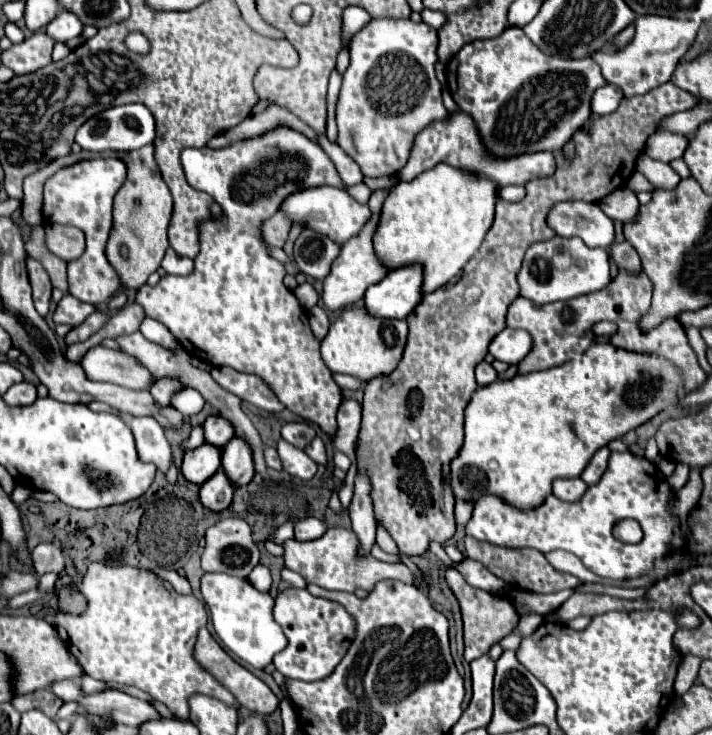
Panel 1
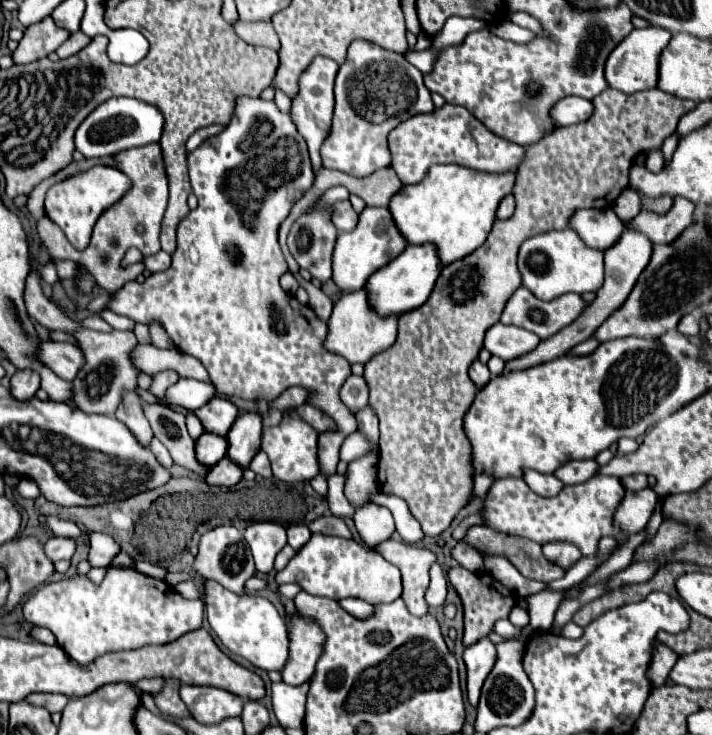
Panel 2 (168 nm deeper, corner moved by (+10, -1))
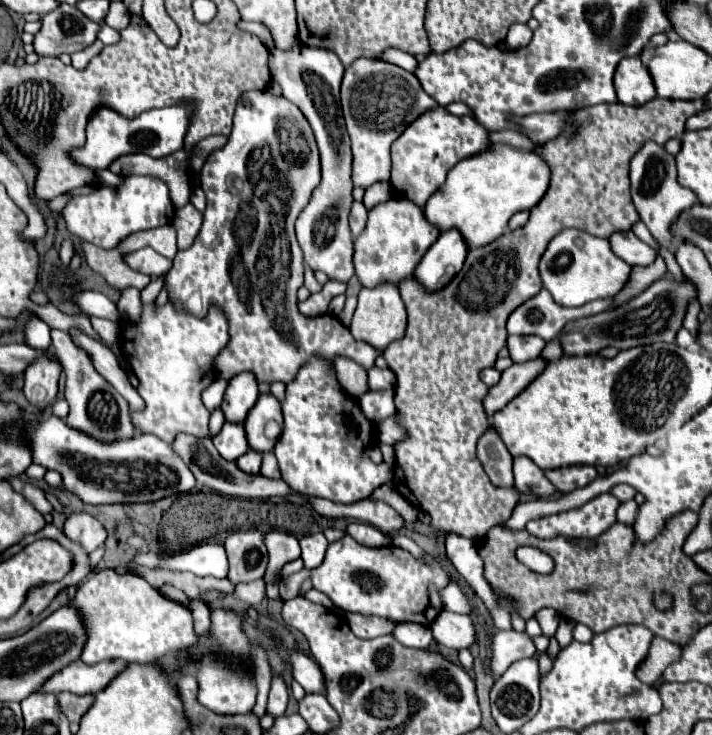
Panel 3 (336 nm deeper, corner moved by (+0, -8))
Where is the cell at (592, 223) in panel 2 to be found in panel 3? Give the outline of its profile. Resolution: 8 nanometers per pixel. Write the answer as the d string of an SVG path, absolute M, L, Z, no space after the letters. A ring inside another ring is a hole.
M628 230L626 234L612 234L610 244L612 244L614 254L620 256L630 266L650 266L654 264L656 254L658 254L656 248L638 240L632 230Z

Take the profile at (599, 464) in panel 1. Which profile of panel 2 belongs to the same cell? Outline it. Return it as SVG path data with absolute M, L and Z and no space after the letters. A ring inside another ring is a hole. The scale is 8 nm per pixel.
M580 459L580 461L568 461L564 467L556 469L554 475L560 477L560 481L564 485L578 485L578 483L586 483L590 477L596 475L598 471L598 463L594 459Z

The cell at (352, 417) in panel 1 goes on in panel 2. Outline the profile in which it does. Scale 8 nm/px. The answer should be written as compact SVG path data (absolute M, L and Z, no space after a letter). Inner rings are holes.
M350 375L344 381L344 387L340 389L340 399L352 415L356 415L360 409L364 409L368 405L368 387L364 383L364 377Z

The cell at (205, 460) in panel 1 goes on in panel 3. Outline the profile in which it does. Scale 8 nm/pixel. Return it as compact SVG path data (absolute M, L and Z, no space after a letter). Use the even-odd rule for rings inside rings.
M226 422L212 440L214 440L214 446L220 452L220 456L226 460L238 460L250 448L244 426L234 424L234 422Z

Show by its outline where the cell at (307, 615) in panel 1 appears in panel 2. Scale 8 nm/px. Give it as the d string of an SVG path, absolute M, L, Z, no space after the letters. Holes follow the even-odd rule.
M300 611L288 617L290 655L282 667L282 681L288 685L302 685L314 675L314 667L324 653L326 635L316 619L306 619Z

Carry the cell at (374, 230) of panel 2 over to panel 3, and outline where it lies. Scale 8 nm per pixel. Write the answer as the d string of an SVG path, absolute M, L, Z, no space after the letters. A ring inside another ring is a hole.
M394 196L370 210L366 228L356 238L356 252L354 252L356 276L366 288L374 288L380 282L398 284L402 278L412 276L420 258L438 236L440 230L426 220L424 210L418 204L414 204L404 196Z

